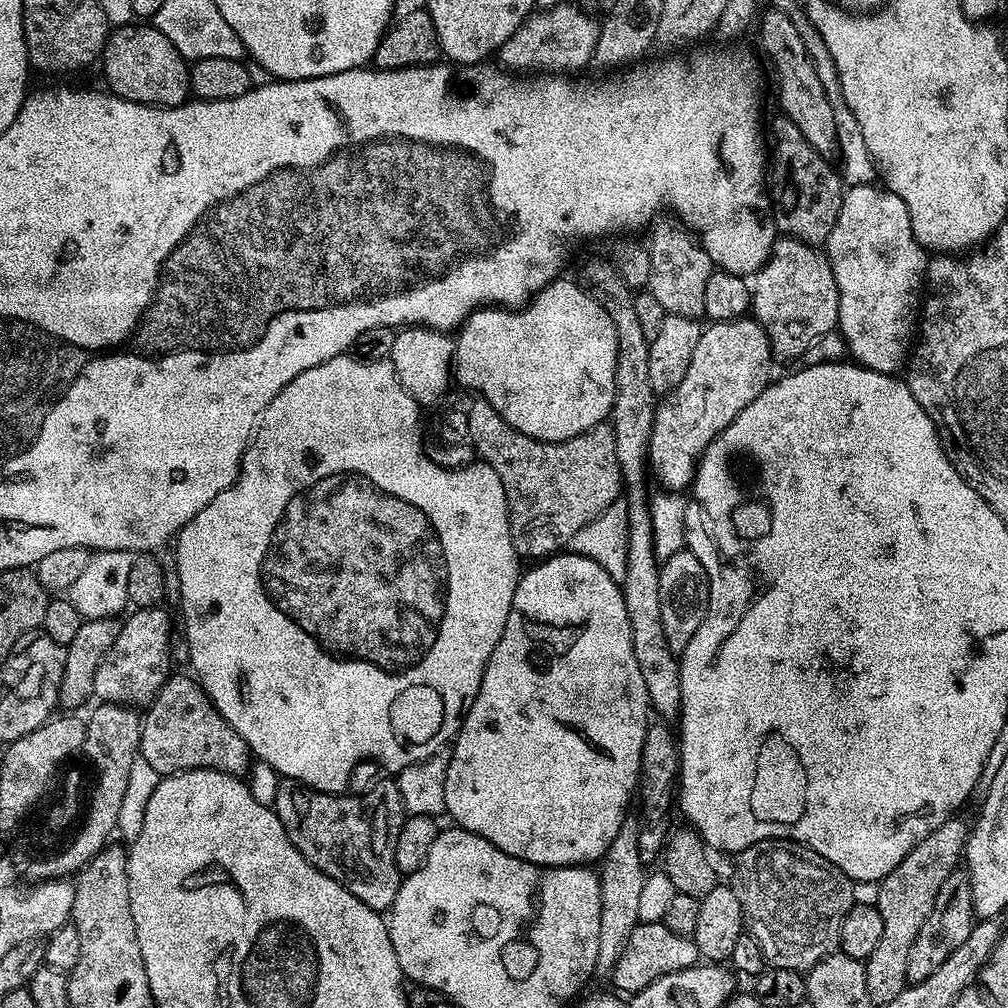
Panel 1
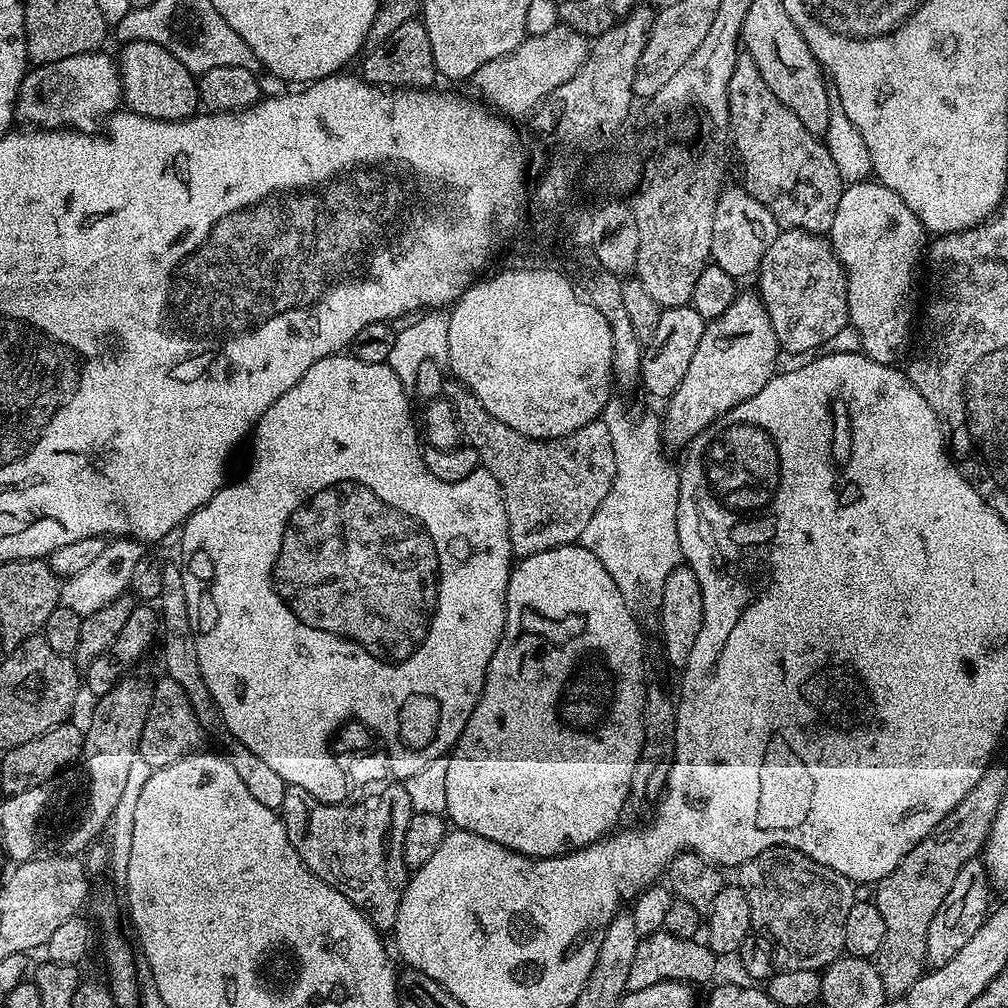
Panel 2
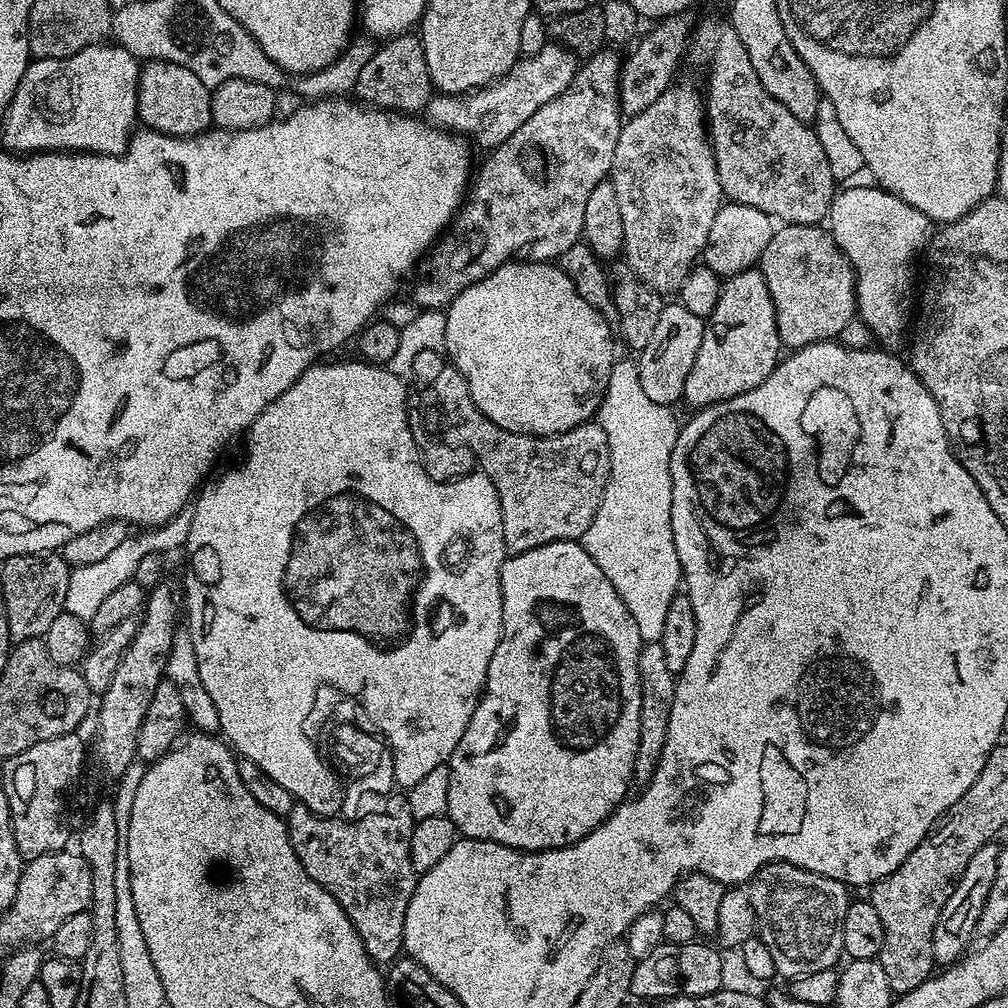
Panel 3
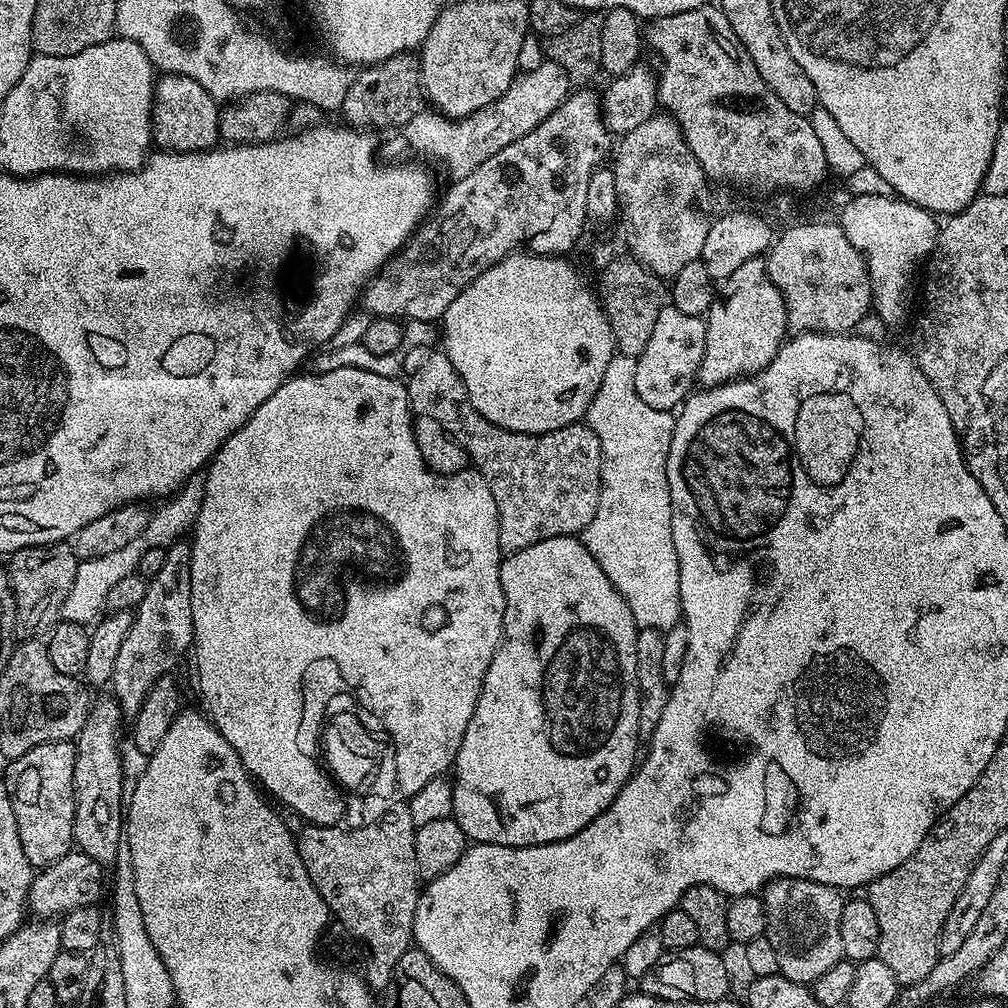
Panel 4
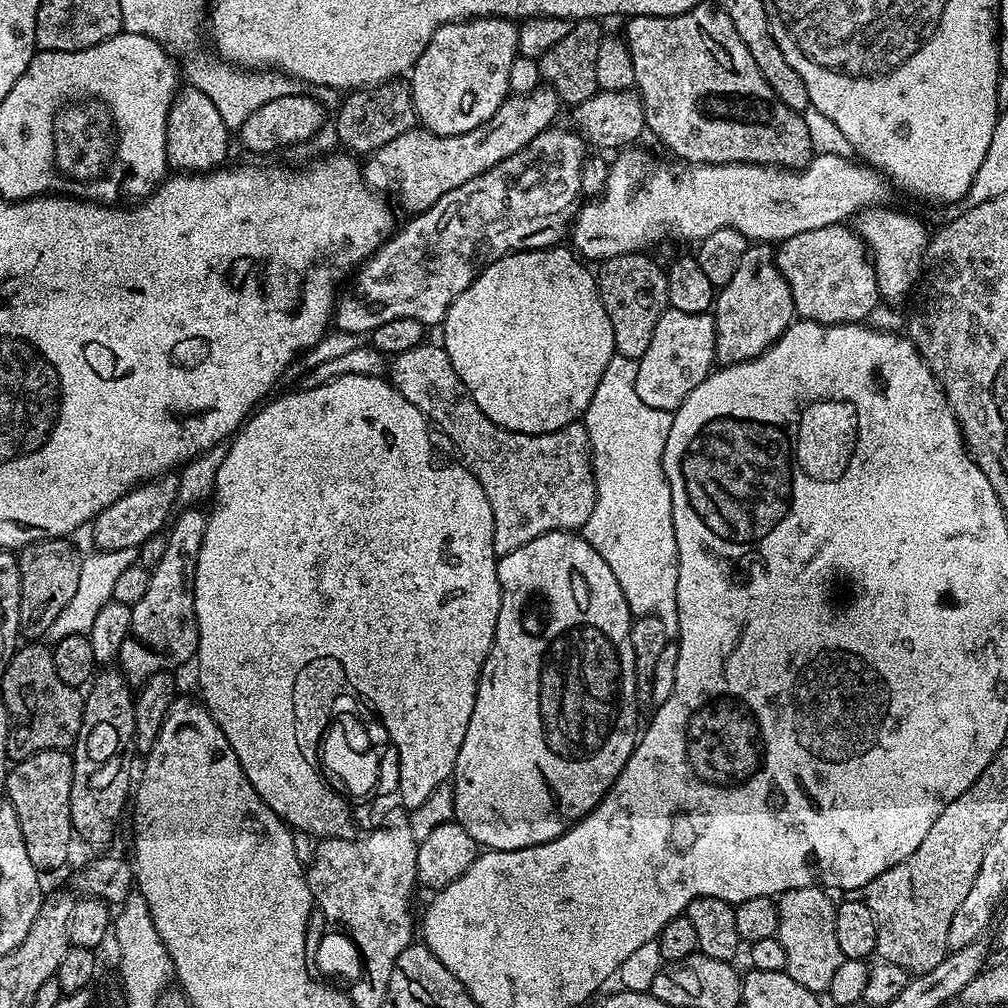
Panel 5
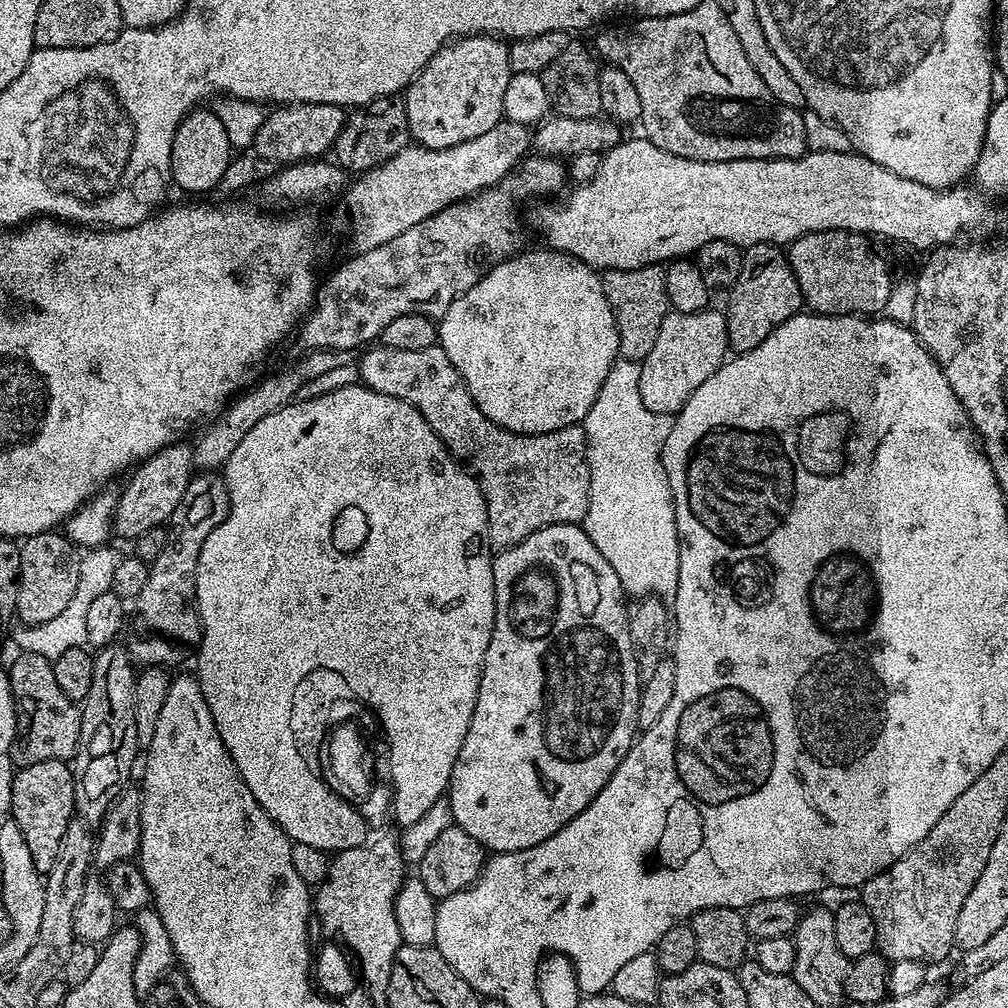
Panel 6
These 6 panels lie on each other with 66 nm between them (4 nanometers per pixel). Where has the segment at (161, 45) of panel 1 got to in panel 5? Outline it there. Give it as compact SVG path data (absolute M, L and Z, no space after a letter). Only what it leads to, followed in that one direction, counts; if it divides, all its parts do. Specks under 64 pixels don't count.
M184 86L172 100L166 124L166 154L169 169L186 174L215 170L225 163L228 156L228 136L230 130L226 122L222 122L222 114L218 114L214 102L202 94L202 90Z

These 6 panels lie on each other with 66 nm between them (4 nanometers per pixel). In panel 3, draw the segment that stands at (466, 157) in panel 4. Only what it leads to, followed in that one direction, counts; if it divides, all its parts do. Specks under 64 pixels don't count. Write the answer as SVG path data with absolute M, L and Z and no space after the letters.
M549 42L533 56L517 60L505 76L493 80L484 88L467 94L433 95L426 109L427 119L437 128L451 130L469 141L477 140L484 150L494 149L506 142L506 138L510 138L510 134L514 134L526 118L542 110L550 98L558 98L558 94L570 86L577 67L577 57L563 44Z

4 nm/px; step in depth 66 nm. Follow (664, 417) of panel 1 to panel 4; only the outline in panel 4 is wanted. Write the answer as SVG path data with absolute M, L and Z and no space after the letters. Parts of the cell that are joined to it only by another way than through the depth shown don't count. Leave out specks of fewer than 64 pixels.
M757 258L734 270L730 278L719 285L718 295L706 313L706 354L702 354L702 366L696 375L704 388L717 388L719 384L729 384L731 380L742 380L745 376L757 376L776 356L776 351L786 339L789 331L788 315L782 294L768 277L768 266Z

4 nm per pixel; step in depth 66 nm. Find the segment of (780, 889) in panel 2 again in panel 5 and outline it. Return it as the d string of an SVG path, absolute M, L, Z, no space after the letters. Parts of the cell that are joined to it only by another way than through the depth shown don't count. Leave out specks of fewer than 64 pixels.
M817 886L795 888L778 897L780 921L775 937L782 942L782 950L786 950L786 971L794 982L817 994L827 993L834 972L845 960L842 950L838 950L838 934L834 930L836 904L828 896L831 895Z

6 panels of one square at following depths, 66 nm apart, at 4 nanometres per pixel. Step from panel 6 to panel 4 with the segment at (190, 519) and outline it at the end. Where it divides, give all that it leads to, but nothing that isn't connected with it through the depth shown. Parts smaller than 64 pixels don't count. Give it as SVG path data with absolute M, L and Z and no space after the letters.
M177 542L166 549L162 570L148 580L146 598L142 598L140 605L134 609L130 634L126 634L118 650L118 658L114 658L110 681L111 695L120 703L120 711L125 717L136 717L154 682L169 675L173 671L171 668L183 658L184 651L193 647L191 557L192 546L188 542Z

